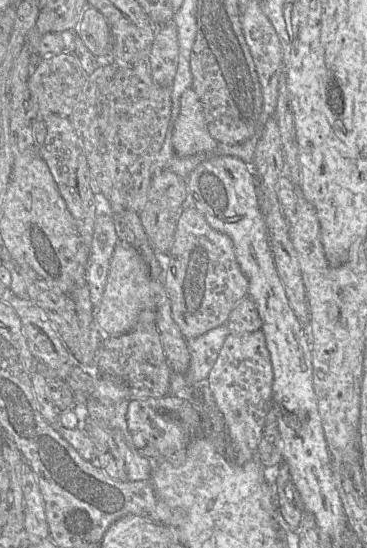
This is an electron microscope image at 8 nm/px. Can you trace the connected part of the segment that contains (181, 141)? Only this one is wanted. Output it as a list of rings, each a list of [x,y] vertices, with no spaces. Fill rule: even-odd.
[[[192,87],[186,89],[180,98],[180,111],[174,123],[172,146],[181,156],[190,156],[201,153],[213,153],[218,142],[214,140],[207,128],[202,104]]]

